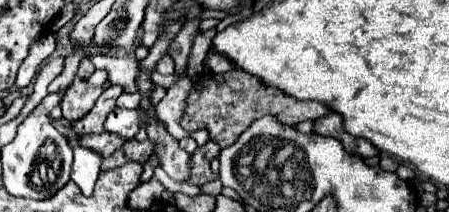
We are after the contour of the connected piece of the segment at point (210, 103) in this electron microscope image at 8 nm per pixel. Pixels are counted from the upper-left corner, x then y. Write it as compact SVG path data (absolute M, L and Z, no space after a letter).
M231 69L227 73L221 73L221 75L213 73L211 77L207 77L199 91L197 91L197 85L193 83L193 89L187 95L187 107L185 107L179 123L187 133L193 133L197 129L207 129L209 139L219 143L221 149L225 149L225 147L233 145L239 139L239 135L255 119L259 119L263 115L273 115L279 123L293 127L301 121L319 119L327 113L331 113L331 111L323 103L291 99L291 97L287 97L285 93L281 93L273 87L261 85L259 79L253 79L251 75L243 73L241 69Z

